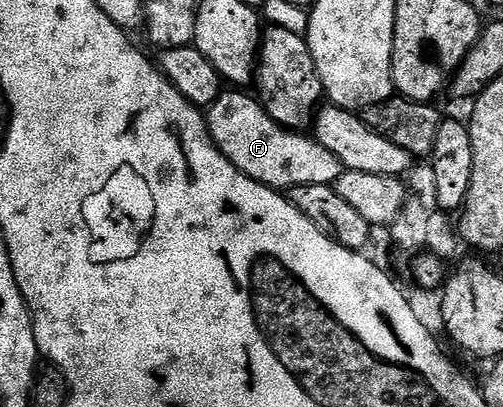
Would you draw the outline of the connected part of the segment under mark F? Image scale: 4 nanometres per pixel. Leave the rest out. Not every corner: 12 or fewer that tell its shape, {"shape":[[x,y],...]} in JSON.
{"shape":[[241,89],[207,109],[215,145],[282,193],[333,185],[339,157]]}

